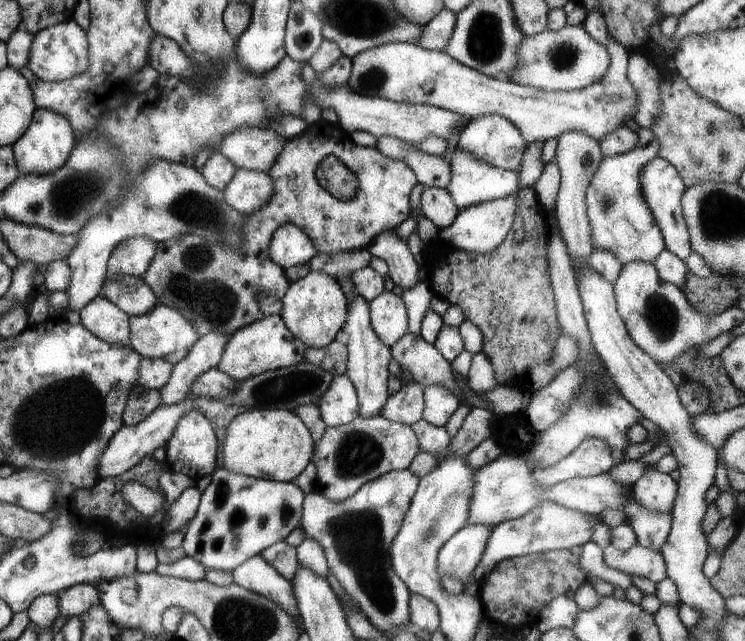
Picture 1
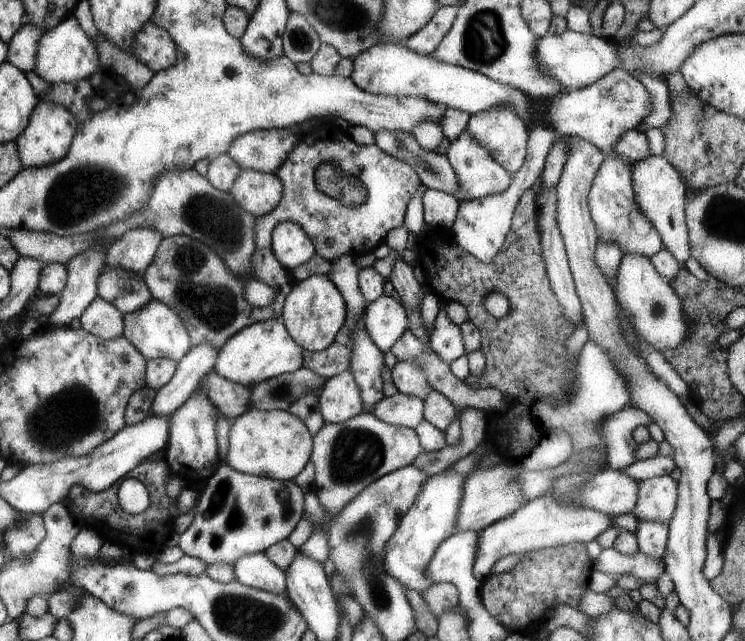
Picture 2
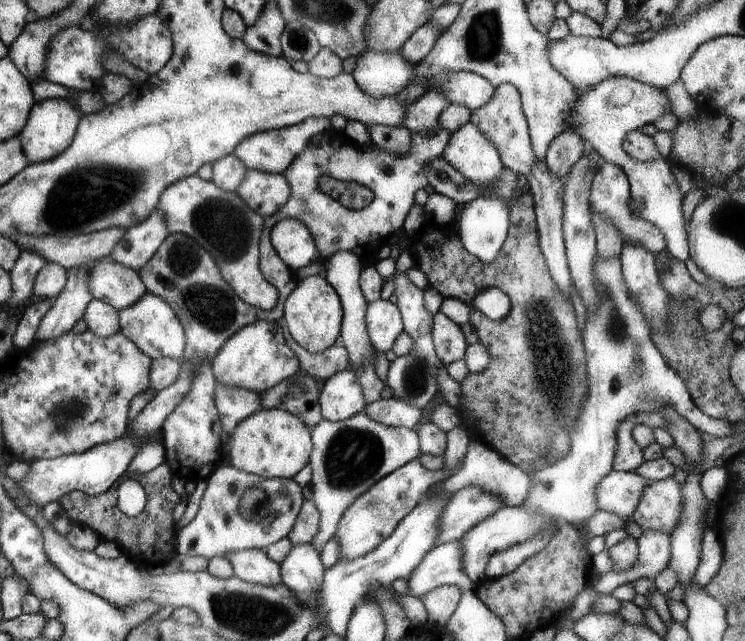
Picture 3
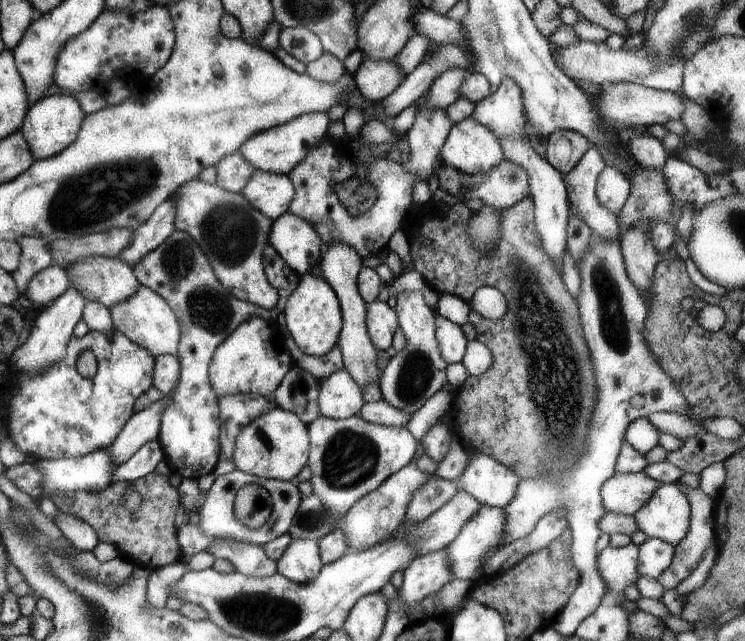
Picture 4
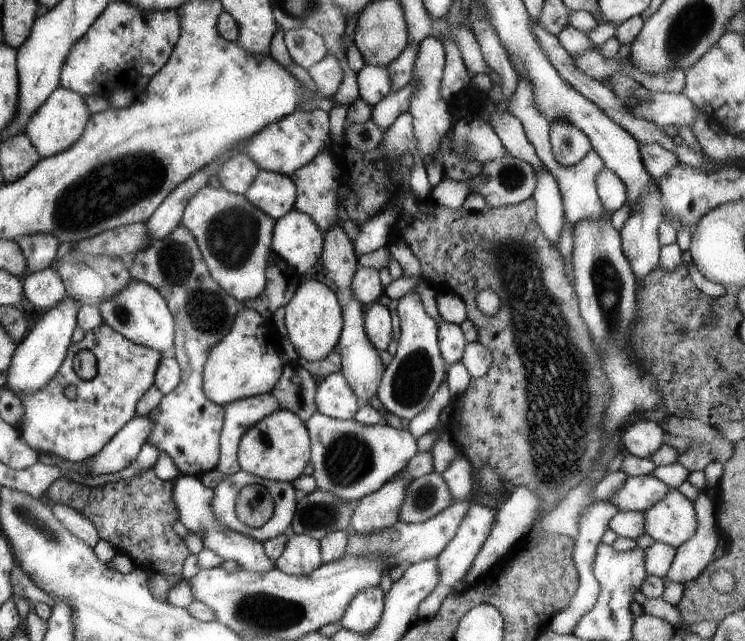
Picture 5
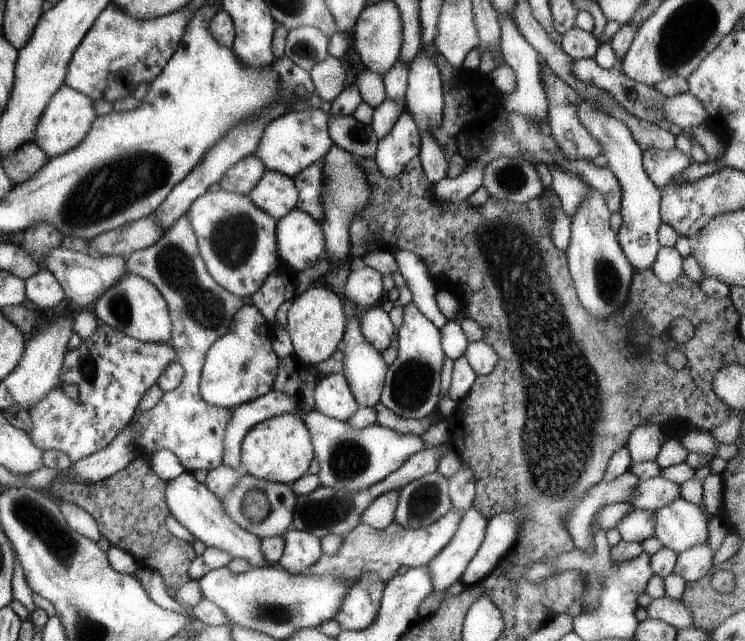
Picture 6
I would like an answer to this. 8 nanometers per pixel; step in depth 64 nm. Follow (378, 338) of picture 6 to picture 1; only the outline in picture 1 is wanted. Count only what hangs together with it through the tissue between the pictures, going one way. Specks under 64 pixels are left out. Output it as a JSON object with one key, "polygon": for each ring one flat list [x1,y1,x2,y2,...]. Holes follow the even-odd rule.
{"polygon":[[383,291,379,296,370,300,369,324,379,337,379,342,391,346,407,330,406,308,400,295,391,291]]}

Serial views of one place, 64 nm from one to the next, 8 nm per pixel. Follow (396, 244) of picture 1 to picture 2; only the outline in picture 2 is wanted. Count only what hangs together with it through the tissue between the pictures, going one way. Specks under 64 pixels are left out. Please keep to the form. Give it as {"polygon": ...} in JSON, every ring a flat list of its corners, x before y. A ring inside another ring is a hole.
{"polygon":[[385,241,381,242,372,254,375,259,382,259,389,254,396,254,395,262,393,262,393,268,391,268,391,274,387,279,391,284,395,294,399,296,399,304,403,306,405,310,405,316,407,316,407,330,417,338,421,340,423,344,429,346,429,338,422,325,421,312,419,311,420,299,419,299,419,287,420,284,415,280,415,274,413,274,414,265,410,266,401,258,400,253,396,253,389,248]]}

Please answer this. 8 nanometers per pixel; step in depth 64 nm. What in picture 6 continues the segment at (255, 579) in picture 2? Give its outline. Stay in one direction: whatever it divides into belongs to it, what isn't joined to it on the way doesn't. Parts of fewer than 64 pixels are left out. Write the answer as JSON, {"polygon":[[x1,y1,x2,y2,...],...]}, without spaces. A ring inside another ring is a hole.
{"polygon":[[181,472,179,476,167,482,167,488,163,490,163,500,167,504,169,514,174,517,191,536,200,540,205,547,219,548,227,552,233,558,245,560,254,568,267,567,265,558,261,552,260,539,255,535,239,528,223,510,221,504,204,483,199,483,193,477,193,473]]}

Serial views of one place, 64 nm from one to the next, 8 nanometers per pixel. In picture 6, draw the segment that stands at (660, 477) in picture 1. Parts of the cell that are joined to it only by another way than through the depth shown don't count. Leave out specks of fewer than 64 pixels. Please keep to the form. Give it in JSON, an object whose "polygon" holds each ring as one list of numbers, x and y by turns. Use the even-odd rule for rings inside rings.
{"polygon":[[681,497,653,511,653,537,675,554,707,542,706,512]]}

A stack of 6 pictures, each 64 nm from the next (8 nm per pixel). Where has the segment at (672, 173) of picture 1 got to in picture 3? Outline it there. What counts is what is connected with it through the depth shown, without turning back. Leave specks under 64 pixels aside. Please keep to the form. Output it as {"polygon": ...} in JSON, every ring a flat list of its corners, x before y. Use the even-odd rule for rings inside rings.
{"polygon":[[609,76,603,82,588,87,587,92,579,93,579,100,575,104,571,104,571,124,567,124,567,131,575,132,585,144,592,150,595,150,603,160,616,164,623,169,627,176,628,183,631,186,629,196,629,206,631,216,642,218,651,224,655,224,665,238,665,251,669,256,673,256,675,260,684,261,689,257,688,244,685,232,685,220,683,220,683,212,681,212,681,196,675,178,669,170,669,161,667,158,655,158,655,160,647,160,641,162,629,158,621,148,621,139,629,131,640,129,644,124,652,124,658,117,661,117,665,112,671,113,672,106,664,90,657,89,654,86,643,84,642,82,631,80,624,76]]}

